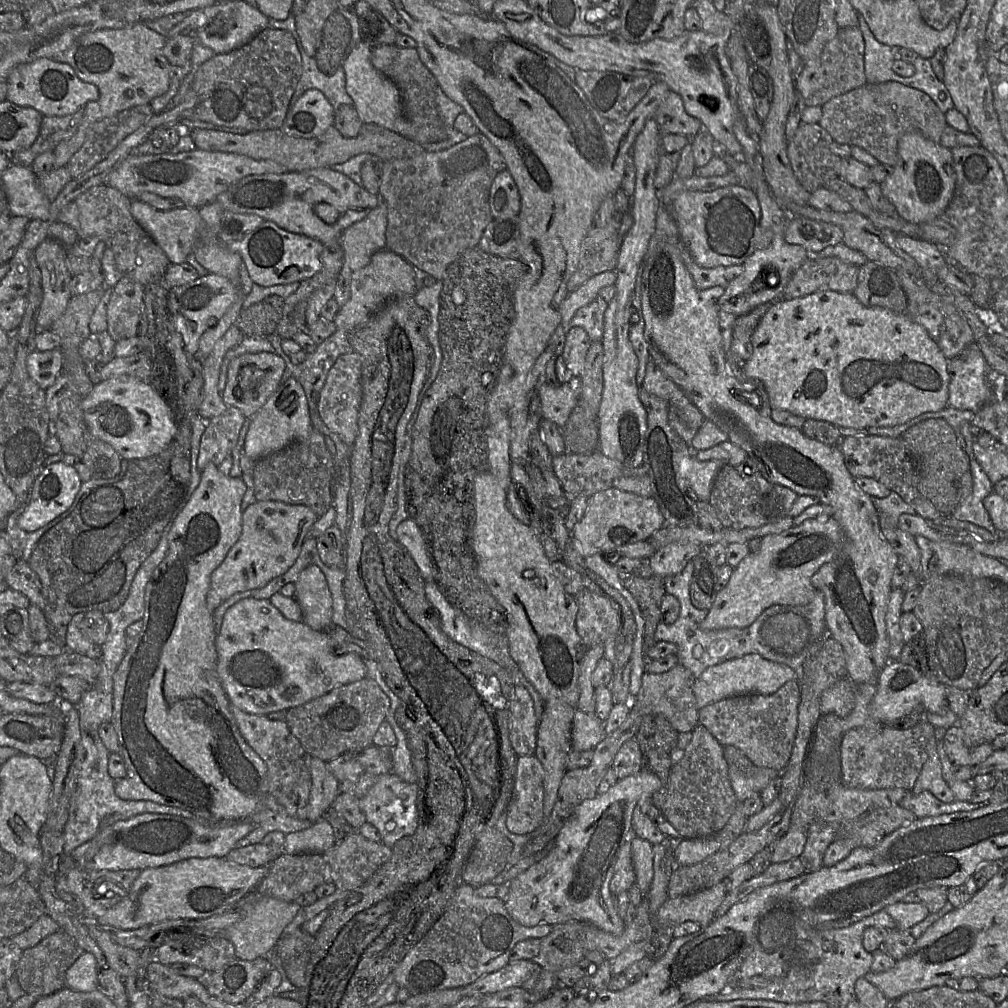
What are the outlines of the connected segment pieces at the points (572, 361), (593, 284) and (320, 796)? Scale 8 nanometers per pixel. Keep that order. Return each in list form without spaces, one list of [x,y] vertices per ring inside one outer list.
[[[571,327],[566,333],[562,357],[574,379],[579,379],[583,373],[585,357],[591,342],[589,335],[582,327]]]
[[[605,271],[591,277],[576,290],[569,293],[560,306],[561,325],[569,328],[570,321],[576,311],[596,299],[600,289],[614,285],[616,278],[615,271]]]
[[[311,757],[310,771],[312,778],[308,802],[308,818],[315,823],[323,819],[325,812],[332,806],[339,794],[339,782],[328,769],[327,762]]]

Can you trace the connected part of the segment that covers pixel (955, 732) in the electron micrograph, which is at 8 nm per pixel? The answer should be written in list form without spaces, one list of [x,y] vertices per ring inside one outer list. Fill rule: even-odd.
[[[959,726],[948,728],[943,738],[944,751],[950,762],[961,766],[975,766],[985,761],[994,751],[991,743],[967,746]]]

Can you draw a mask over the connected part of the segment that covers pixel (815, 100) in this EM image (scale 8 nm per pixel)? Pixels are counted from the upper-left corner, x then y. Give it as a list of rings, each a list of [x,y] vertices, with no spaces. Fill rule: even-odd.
[[[859,27],[839,28],[837,35],[824,46],[817,58],[803,62],[794,83],[805,105],[822,106],[835,96],[865,85],[864,49],[865,43]]]

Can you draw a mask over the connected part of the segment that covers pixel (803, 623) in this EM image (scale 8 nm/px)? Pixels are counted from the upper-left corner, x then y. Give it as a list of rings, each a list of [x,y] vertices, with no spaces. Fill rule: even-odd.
[[[691,560],[681,573],[664,578],[666,593],[676,597],[680,603],[680,614],[671,625],[660,621],[654,635],[656,643],[660,641],[674,643],[677,646],[676,657],[679,663],[689,669],[696,679],[709,667],[745,655],[758,654],[766,660],[787,665],[795,670],[798,681],[798,674],[805,662],[818,653],[827,637],[823,592],[816,590],[814,598],[806,605],[772,605],[745,628],[702,630],[700,623],[706,618],[709,610],[697,609],[691,603],[690,582],[693,571]]]

